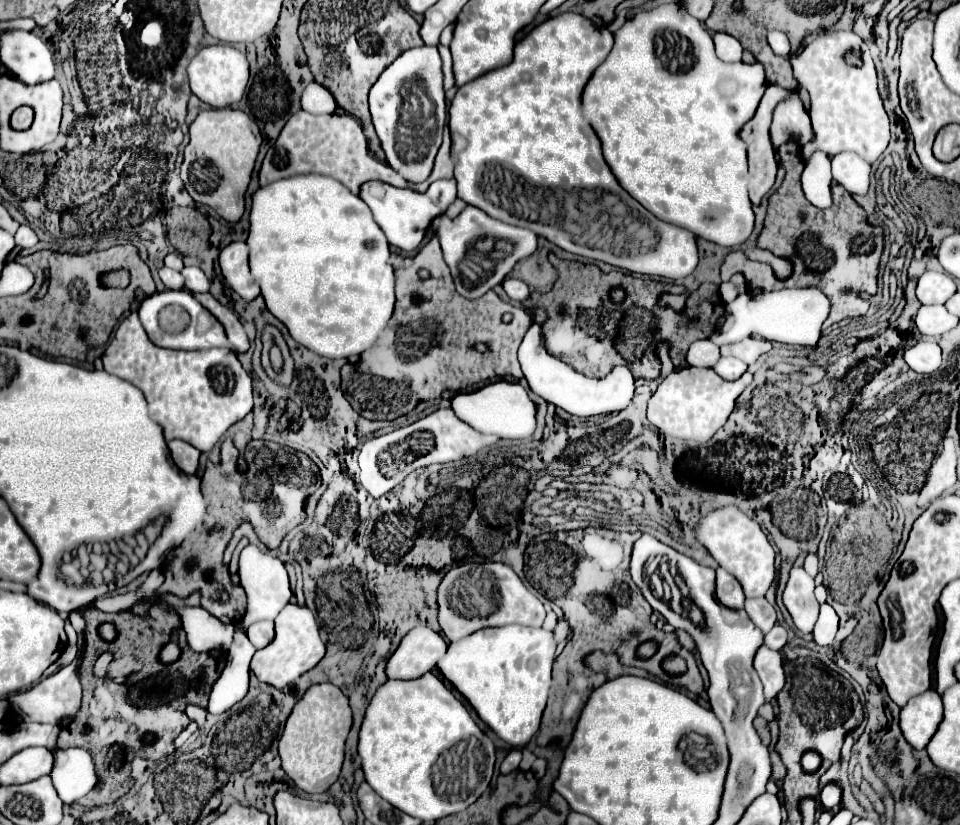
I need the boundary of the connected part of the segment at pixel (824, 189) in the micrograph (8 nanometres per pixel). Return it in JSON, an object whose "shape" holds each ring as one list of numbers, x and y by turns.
{"shape":[[815,152,801,176,807,200,817,208,831,206,831,160,823,152]]}

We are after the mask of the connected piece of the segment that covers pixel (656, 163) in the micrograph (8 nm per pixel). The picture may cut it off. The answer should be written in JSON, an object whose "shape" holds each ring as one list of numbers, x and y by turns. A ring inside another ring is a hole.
{"shape":[[671,2,671,4,661,4,653,10,641,10,637,12,633,18,625,20,625,24,613,34,615,38,615,46,611,50,611,54,607,56,607,60,595,70,595,74,591,76,591,80,587,82,585,90,583,90,583,108,585,114,593,126,593,130,597,132,601,144,603,144,603,156,607,160,607,164,611,166,613,174,617,176,619,184,641,204,645,206,651,214,655,214,657,218,661,218,663,222,687,228,691,232,695,232,699,238,707,238,711,242,723,244,723,246,735,246,735,244,745,244,747,238,751,238,753,234,753,226,755,222,751,220,753,208,751,208,751,200,747,196,747,144,741,140,739,132,743,128,743,124,747,124,759,106,759,100,767,88,767,80,765,80,765,72,763,66,759,62,755,64,725,64,723,60,717,60,715,54,715,44,711,34,707,32,707,28,703,26,703,22,699,22,697,18,693,18,683,2]]}

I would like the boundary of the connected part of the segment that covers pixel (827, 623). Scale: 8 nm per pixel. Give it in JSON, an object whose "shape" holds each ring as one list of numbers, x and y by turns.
{"shape":[[823,600,823,602,821,602,821,614,819,614,817,626,815,626,815,630,813,630,813,638,815,638,815,642,817,642,819,646,825,646,825,644,823,644,825,640,819,642,819,632,821,632,821,636,825,638,827,632,829,632,829,636,831,636,833,632,837,634,837,628,839,628,839,616,837,616,835,610]]}

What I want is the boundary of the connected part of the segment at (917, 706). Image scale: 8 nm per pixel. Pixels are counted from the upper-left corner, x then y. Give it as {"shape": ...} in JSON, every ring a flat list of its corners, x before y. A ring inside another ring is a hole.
{"shape":[[927,690,921,696,913,696,905,708,901,708,901,730,907,742,923,750,943,720,943,700,935,690]]}

